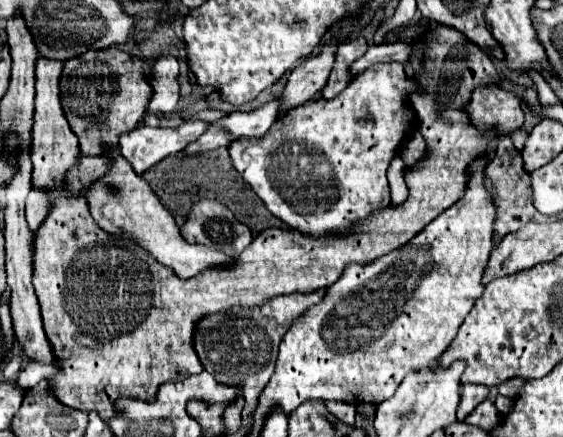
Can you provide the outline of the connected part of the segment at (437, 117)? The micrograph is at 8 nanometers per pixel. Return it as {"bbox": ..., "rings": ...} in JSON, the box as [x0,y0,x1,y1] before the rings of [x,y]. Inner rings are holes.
{"bbox":[31,25,499,421],"rings":[[[433,25],[431,31],[427,35],[423,35],[423,39],[419,39],[417,43],[411,43],[411,55],[409,55],[409,65],[413,67],[415,71],[415,81],[417,81],[417,91],[411,93],[411,107],[415,109],[415,121],[417,121],[417,129],[421,131],[421,135],[425,137],[427,141],[427,151],[423,155],[423,159],[419,163],[415,163],[413,167],[407,167],[405,169],[405,183],[409,181],[409,197],[405,203],[401,205],[389,205],[385,207],[383,211],[377,211],[373,213],[369,219],[365,219],[363,223],[359,223],[357,227],[353,227],[345,237],[337,237],[337,239],[311,239],[295,229],[289,229],[289,227],[269,227],[269,229],[263,229],[261,233],[257,233],[251,241],[251,245],[235,259],[235,263],[231,267],[221,267],[221,269],[215,269],[215,267],[209,267],[207,271],[201,271],[199,275],[195,275],[195,279],[179,279],[173,271],[169,271],[169,267],[163,267],[157,259],[151,259],[151,255],[147,255],[147,251],[143,251],[143,247],[139,247],[137,243],[131,243],[131,239],[119,239],[117,235],[107,235],[97,223],[95,219],[91,217],[91,211],[89,211],[89,203],[85,199],[89,187],[81,187],[79,191],[69,191],[65,187],[65,175],[71,167],[75,167],[81,159],[81,153],[79,153],[79,139],[77,135],[71,131],[65,115],[63,115],[63,109],[61,109],[61,103],[59,103],[59,75],[61,75],[61,61],[51,61],[51,59],[45,59],[45,57],[39,57],[37,59],[37,67],[35,67],[35,77],[37,77],[37,95],[35,95],[35,117],[33,117],[33,139],[31,139],[31,161],[33,161],[33,189],[35,191],[43,191],[47,193],[49,201],[51,201],[51,209],[47,213],[47,217],[43,219],[43,223],[39,225],[37,233],[35,233],[35,255],[33,255],[33,285],[35,285],[35,291],[37,291],[37,297],[39,297],[39,305],[41,305],[41,315],[43,315],[43,327],[47,331],[47,337],[53,345],[53,351],[59,359],[59,367],[63,369],[63,373],[51,377],[51,387],[57,395],[57,399],[67,405],[67,407],[73,407],[73,409],[79,409],[79,411],[91,411],[95,409],[101,419],[105,421],[111,421],[115,419],[117,415],[117,409],[115,409],[115,401],[117,399],[123,399],[123,397],[131,397],[131,399],[143,399],[143,401],[149,401],[155,399],[157,395],[157,389],[161,383],[167,383],[167,381],[175,381],[175,379],[185,379],[193,373],[201,373],[203,371],[203,365],[199,363],[199,357],[195,355],[195,349],[193,349],[193,335],[195,335],[195,327],[197,327],[197,321],[207,317],[207,315],[213,315],[213,313],[221,313],[221,311],[229,311],[231,307],[239,305],[239,307],[255,307],[255,305],[263,305],[267,303],[271,297],[277,297],[277,295],[287,295],[287,293],[307,293],[307,291],[315,291],[319,287],[331,287],[345,271],[345,267],[349,263],[361,263],[361,265],[367,265],[371,263],[373,259],[379,259],[381,255],[387,255],[391,251],[395,251],[397,247],[405,245],[409,239],[413,239],[427,223],[431,223],[437,215],[441,215],[447,207],[451,207],[459,197],[463,197],[465,189],[467,189],[467,183],[469,183],[469,167],[471,163],[477,159],[477,157],[485,157],[489,155],[489,147],[491,143],[495,143],[499,139],[497,131],[495,129],[487,129],[485,133],[479,131],[471,121],[469,121],[469,115],[467,111],[463,109],[469,99],[471,99],[471,93],[473,89],[477,87],[487,87],[487,85],[499,85],[499,75],[497,75],[497,69],[491,61],[491,57],[475,43],[471,43],[467,39],[467,35],[459,33],[459,31],[453,31],[453,27],[447,27],[447,25]]]}

